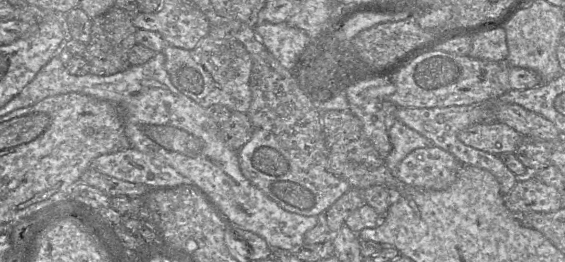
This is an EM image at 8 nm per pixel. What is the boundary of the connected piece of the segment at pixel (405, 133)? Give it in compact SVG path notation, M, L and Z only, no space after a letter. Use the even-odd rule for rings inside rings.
M395 120L389 130L392 145L391 152L384 158L385 164L396 176L400 162L413 150L432 146L432 142L409 128L399 120Z

